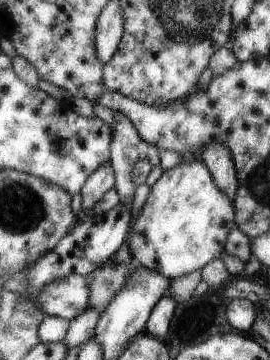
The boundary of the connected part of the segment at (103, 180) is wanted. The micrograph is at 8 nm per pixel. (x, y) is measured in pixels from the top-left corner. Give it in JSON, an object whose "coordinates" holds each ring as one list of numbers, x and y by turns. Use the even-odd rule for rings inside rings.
{"coordinates":[[110,162,104,163,102,167,98,167,87,176,87,180,79,190,81,194,82,219,94,214,93,208,96,202,102,198,106,191,112,190,114,184,115,173,110,166]]}

